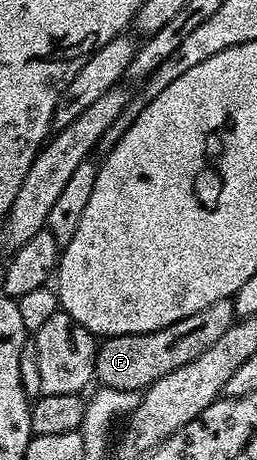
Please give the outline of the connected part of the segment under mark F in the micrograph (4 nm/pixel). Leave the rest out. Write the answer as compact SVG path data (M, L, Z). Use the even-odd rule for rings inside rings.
M231 300L219 301L158 331L103 338L96 346L95 380L100 381L99 384L106 389L146 390L155 381L162 379L162 375L170 375L170 371L178 371L178 367L186 367L186 363L198 359L198 355L207 351L236 318Z

